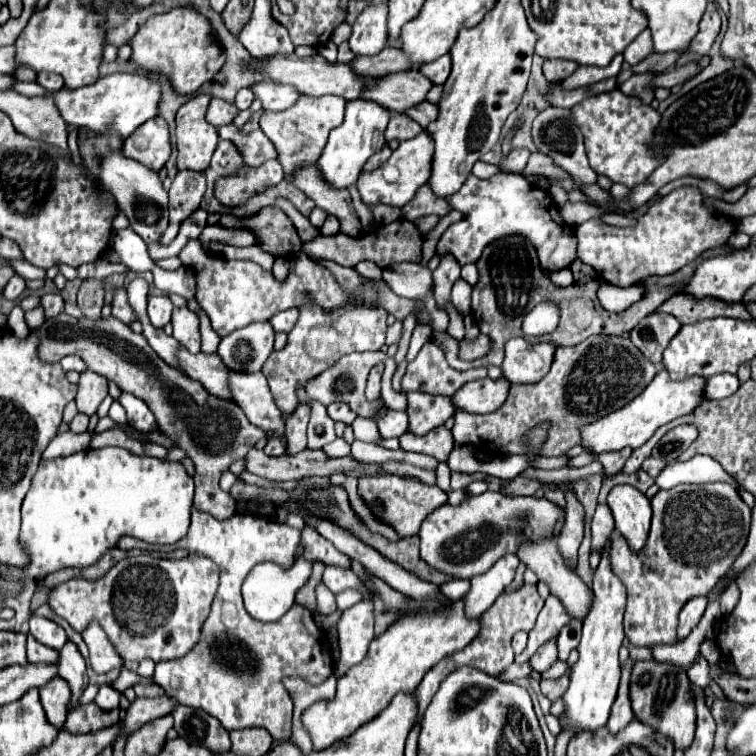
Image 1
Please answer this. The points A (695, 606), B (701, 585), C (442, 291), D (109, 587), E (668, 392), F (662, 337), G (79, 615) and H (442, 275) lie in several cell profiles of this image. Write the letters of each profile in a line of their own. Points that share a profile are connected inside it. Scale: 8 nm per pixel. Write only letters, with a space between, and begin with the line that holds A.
A
B
C H
D G
E
F

